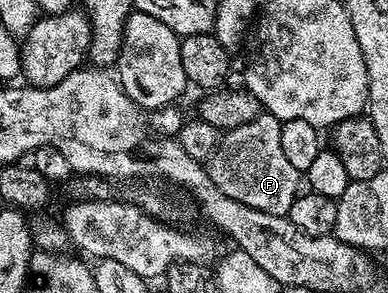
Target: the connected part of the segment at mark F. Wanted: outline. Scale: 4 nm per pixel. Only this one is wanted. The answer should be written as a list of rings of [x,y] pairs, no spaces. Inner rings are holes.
[[[261,114],[253,122],[226,133],[206,170],[221,194],[245,206],[253,206],[253,210],[265,210],[265,214],[278,216],[290,213],[305,184],[304,173],[298,172],[285,158],[285,150],[281,150],[281,122],[270,114]]]

